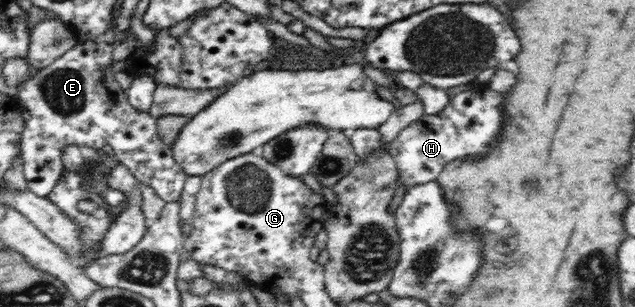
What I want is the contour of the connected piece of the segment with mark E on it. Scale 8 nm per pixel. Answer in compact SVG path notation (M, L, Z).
M80 40L78 45L74 45L72 49L66 51L65 55L58 57L52 65L46 67L46 69L35 71L32 74L31 79L22 81L20 85L17 85L18 94L17 100L20 104L25 107L25 110L30 114L30 119L25 122L25 130L21 133L21 153L23 154L23 173L26 179L26 187L28 190L33 191L36 195L40 197L47 197L47 195L53 190L55 183L62 179L62 175L66 169L64 168L64 162L62 162L62 152L63 149L70 144L78 144L80 146L88 146L94 149L100 149L106 144L110 144L113 147L114 155L119 161L129 170L129 173L142 184L146 184L154 188L156 196L162 197L164 203L178 202L180 201L182 189L184 189L184 183L188 175L182 170L182 167L176 163L171 146L166 145L160 138L157 132L157 119L152 117L150 113L144 114L138 110L134 110L134 107L130 106L128 102L127 93L124 89L121 89L118 82L116 82L115 74L112 73L111 68L113 67L112 52L114 50L114 45L108 43L95 43L93 40Z

